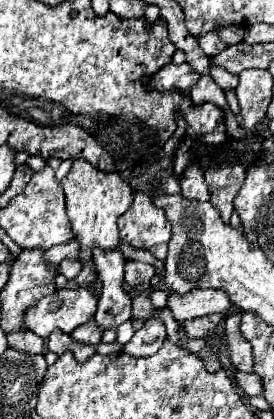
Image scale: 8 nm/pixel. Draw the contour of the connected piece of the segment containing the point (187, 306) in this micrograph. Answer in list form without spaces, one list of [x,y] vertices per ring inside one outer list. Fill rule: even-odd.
[[[192,290],[190,294],[172,294],[168,300],[172,316],[180,322],[200,318],[206,314],[226,314],[232,310],[232,302],[226,292],[220,290]]]

